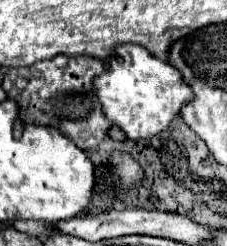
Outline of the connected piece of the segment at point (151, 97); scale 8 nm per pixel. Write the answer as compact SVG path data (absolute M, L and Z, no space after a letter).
M137 44L119 46L109 60L109 70L97 76L93 84L107 120L125 130L129 140L157 136L173 122L181 112L181 106L193 100L193 90L185 84L181 72L177 72L169 62L149 56L149 52Z

